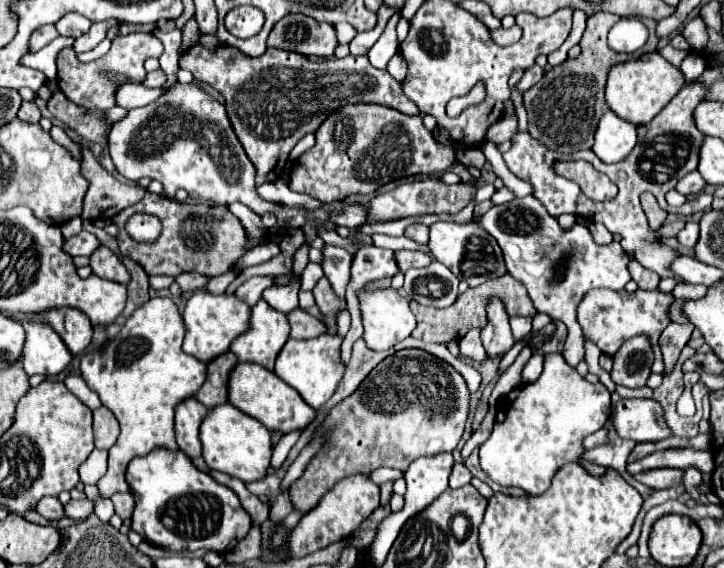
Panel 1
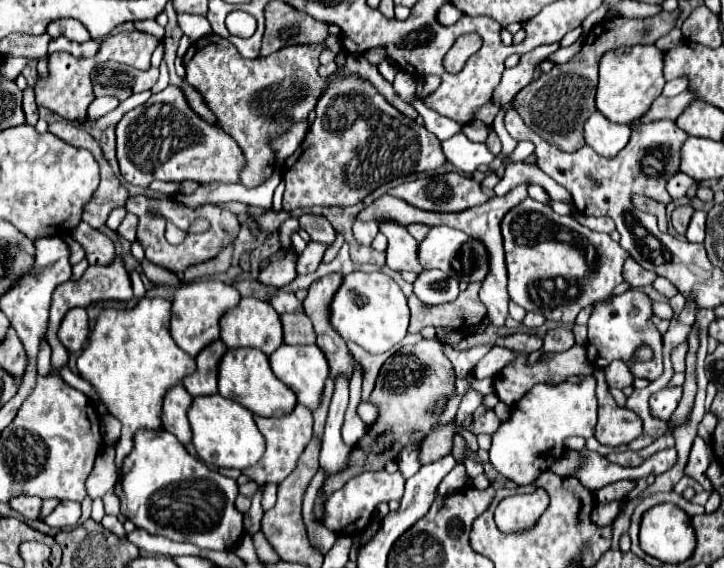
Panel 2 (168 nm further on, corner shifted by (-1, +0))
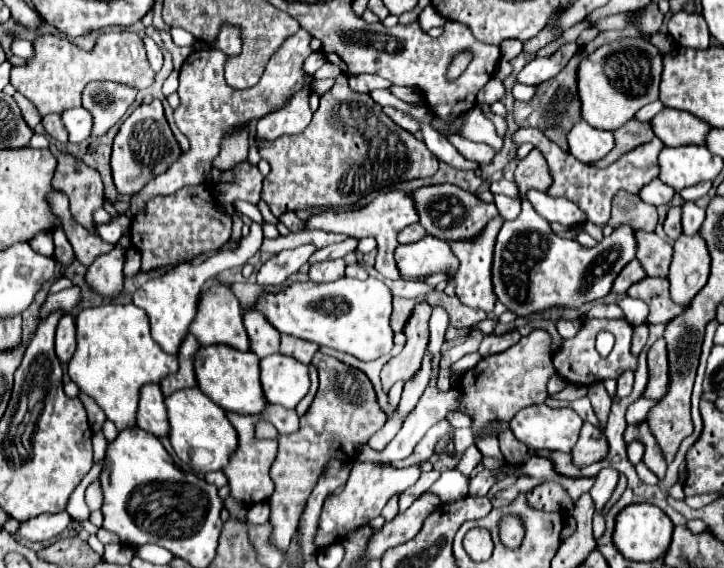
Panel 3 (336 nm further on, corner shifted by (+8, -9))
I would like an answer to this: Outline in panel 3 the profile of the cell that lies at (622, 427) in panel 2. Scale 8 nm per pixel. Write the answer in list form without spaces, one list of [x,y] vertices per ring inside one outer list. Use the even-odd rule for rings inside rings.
[[[584,424],[580,438],[574,444],[574,450],[570,454],[572,454],[572,462],[582,468],[600,462],[606,456],[606,452],[608,452],[608,444],[604,432],[594,424]]]

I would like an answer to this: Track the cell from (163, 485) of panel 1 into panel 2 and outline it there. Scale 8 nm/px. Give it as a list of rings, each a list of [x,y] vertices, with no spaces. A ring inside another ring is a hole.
[[[141,429],[135,433],[135,445],[123,461],[123,473],[115,487],[115,493],[121,499],[121,513],[133,521],[135,527],[145,529],[151,535],[163,535],[171,541],[193,543],[201,549],[213,551],[235,549],[237,541],[245,535],[243,513],[235,507],[235,499],[239,495],[237,481],[223,477],[219,471],[211,471],[205,463],[189,455],[187,449],[169,431],[163,429]]]

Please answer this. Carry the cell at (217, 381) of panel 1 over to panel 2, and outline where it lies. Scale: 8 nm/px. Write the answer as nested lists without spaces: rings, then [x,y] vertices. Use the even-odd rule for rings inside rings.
[[[215,341],[211,343],[207,349],[203,349],[199,353],[199,357],[195,357],[197,361],[197,371],[189,377],[183,379],[183,387],[193,395],[215,395],[217,393],[217,377],[219,377],[219,363],[225,355],[227,347],[223,345],[223,341]]]

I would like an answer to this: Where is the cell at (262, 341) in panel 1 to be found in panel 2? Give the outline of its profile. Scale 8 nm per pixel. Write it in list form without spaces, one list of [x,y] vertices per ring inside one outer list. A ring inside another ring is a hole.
[[[243,297],[235,309],[231,309],[227,315],[223,315],[223,319],[221,319],[221,341],[229,349],[253,347],[253,349],[263,351],[265,355],[271,355],[283,343],[283,329],[281,329],[279,315],[267,301],[261,301],[255,297],[253,299]]]

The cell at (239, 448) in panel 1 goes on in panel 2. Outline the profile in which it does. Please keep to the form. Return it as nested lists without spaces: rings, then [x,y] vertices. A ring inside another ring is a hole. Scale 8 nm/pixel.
[[[219,393],[207,397],[195,397],[189,409],[189,421],[191,421],[195,451],[207,465],[233,467],[243,471],[255,465],[265,451],[265,437],[259,433],[253,415],[239,403],[225,399]]]

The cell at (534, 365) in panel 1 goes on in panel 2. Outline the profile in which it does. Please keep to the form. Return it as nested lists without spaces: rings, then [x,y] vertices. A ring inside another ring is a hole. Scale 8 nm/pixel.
[[[529,197],[505,213],[501,221],[501,235],[505,243],[505,259],[507,259],[507,273],[509,273],[509,285],[507,285],[509,297],[525,311],[541,313],[551,321],[573,325],[577,313],[583,307],[593,305],[597,299],[607,299],[613,293],[613,289],[623,281],[621,267],[629,257],[629,253],[621,249],[619,243],[615,243],[605,233],[597,233],[583,227],[571,215],[561,217],[553,213],[551,207],[537,203]]]

